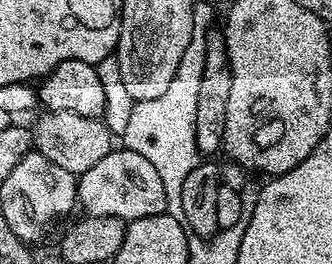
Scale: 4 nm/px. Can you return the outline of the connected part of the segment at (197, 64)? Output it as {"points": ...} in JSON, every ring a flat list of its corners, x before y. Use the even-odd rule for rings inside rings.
{"points":[[195,34,187,50,183,52,179,70,167,92,158,100,134,102,127,130,120,141,124,149,139,152,155,167,167,192,166,213,182,219,182,190,188,173,200,165,201,155,195,144,196,97,199,96,203,64,206,63,206,37]]}

